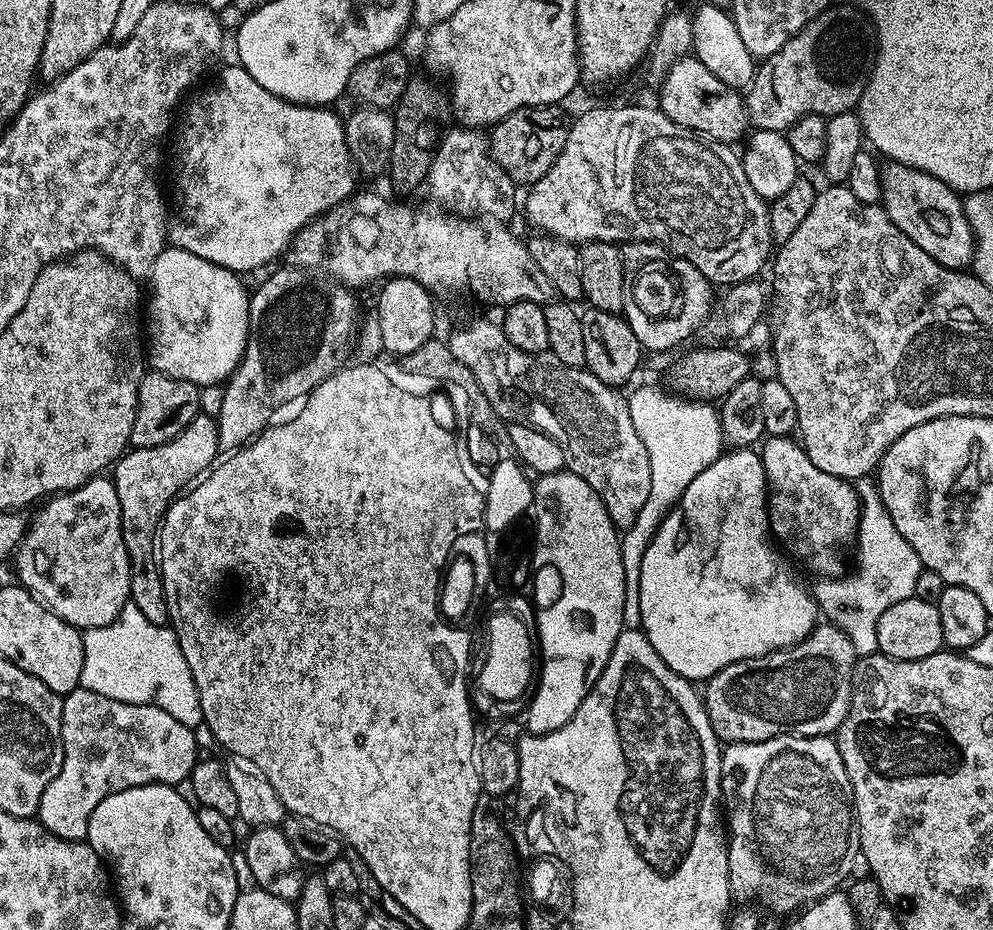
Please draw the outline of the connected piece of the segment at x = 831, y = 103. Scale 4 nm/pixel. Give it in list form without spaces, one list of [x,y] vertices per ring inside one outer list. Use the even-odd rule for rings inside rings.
[[[833,3],[826,11],[813,16],[797,36],[782,46],[782,50],[767,57],[757,67],[756,75],[746,92],[748,119],[762,131],[787,133],[792,124],[804,116],[827,118],[851,112],[859,105],[875,61],[876,34],[872,17],[863,8],[856,7],[855,3]]]

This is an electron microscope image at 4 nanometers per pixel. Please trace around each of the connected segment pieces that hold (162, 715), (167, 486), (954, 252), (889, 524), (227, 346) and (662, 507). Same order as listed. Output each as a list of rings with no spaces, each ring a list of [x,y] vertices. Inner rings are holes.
[[[81,687],[63,697],[63,702],[62,770],[46,786],[38,813],[46,831],[63,840],[84,840],[90,814],[102,798],[143,784],[180,786],[187,781],[198,759],[197,733],[166,710],[156,704],[118,702]]]
[[[199,415],[190,421],[185,428],[170,442],[153,448],[132,448],[116,461],[110,479],[116,487],[118,506],[120,507],[120,521],[122,522],[122,542],[126,546],[128,560],[132,563],[130,570],[130,602],[150,618],[150,622],[164,626],[170,617],[166,598],[162,590],[162,574],[158,563],[158,529],[160,521],[168,505],[181,495],[197,478],[203,477],[217,463],[220,446],[220,426],[217,417]]]
[[[895,162],[887,166],[889,168],[885,167],[882,172],[882,207],[890,222],[894,222],[914,246],[922,246],[934,262],[947,268],[967,269],[974,260],[974,235],[964,212],[964,200],[946,186],[946,182],[938,182],[938,178],[930,174]]]
[[[861,491],[859,497],[861,506],[858,543],[855,545],[855,548],[857,547],[856,569],[852,573],[849,571],[847,574],[841,574],[835,578],[817,579],[819,581],[816,584],[816,592],[814,588],[814,599],[823,619],[827,623],[835,624],[836,627],[841,628],[850,638],[857,657],[862,657],[877,655],[878,634],[876,627],[878,618],[882,618],[882,614],[886,614],[886,610],[890,610],[890,606],[894,606],[894,602],[902,602],[913,596],[915,582],[918,580],[922,565],[918,554],[914,554],[914,546],[910,546],[910,542],[906,542],[906,538],[902,538],[902,534],[898,534],[898,526],[894,526],[894,522],[890,518],[886,506],[880,501],[879,495],[875,491]]]
[[[166,246],[154,262],[151,280],[152,297],[146,300],[146,360],[151,371],[197,386],[223,385],[240,364],[248,340],[250,292],[244,289],[240,281],[243,279],[229,268],[206,262],[206,258],[198,258],[198,254],[190,254],[190,250]]]
[[[648,384],[645,388],[634,389],[632,396],[630,392],[627,397],[634,430],[638,430],[638,438],[642,438],[642,446],[646,446],[650,458],[650,494],[642,510],[638,510],[638,518],[634,521],[636,532],[632,532],[636,544],[644,540],[644,532],[656,533],[664,513],[680,499],[686,486],[717,460],[726,444],[720,428],[720,413],[711,403],[675,395]]]

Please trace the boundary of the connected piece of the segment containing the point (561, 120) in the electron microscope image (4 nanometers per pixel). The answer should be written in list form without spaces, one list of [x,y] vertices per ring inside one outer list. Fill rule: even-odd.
[[[543,104],[537,108],[519,108],[505,120],[499,120],[490,132],[490,151],[492,156],[510,174],[518,186],[531,186],[554,166],[562,146],[566,146],[570,116],[563,112],[563,107],[554,104]]]

